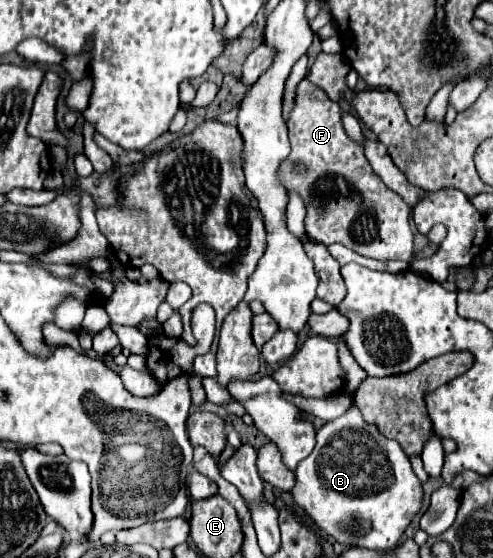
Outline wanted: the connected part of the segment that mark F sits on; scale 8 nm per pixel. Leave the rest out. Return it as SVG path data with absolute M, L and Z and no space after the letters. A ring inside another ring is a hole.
M303 79L295 89L293 109L287 119L289 127L289 141L291 141L291 155L283 165L279 165L279 183L287 189L287 193L295 191L305 201L307 217L305 217L305 233L323 245L341 243L349 249L353 249L359 255L379 259L379 261L411 261L413 255L413 233L409 225L409 211L411 207L403 201L401 195L391 191L371 169L369 161L363 155L363 147L351 137L347 137L343 123L341 123L341 107L339 103L331 101L317 85ZM295 161L301 161L309 167L309 177L295 177L291 171L291 165Z

